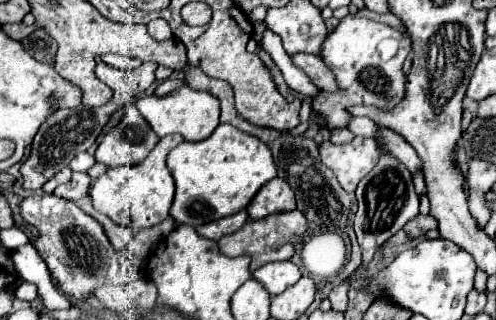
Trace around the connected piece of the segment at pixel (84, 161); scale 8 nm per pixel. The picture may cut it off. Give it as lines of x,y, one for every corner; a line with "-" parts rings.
81,152
71,160
71,170
73,172
87,172
95,164
95,158
89,152

